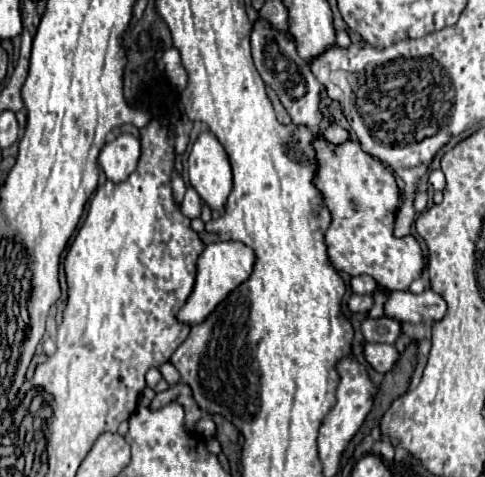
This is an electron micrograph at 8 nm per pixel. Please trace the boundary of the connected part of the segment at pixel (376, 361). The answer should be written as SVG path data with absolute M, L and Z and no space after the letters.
M365 344L365 360L375 372L389 372L397 362L399 352L391 344Z

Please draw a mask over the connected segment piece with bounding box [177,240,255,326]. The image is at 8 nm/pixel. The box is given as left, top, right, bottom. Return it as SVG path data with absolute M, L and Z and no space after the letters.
M229 240L229 242L213 242L213 244L205 246L205 250L201 252L201 256L197 260L195 288L193 288L189 300L185 302L185 306L179 310L177 318L181 322L187 322L189 326L201 324L213 312L213 308L231 294L231 290L235 290L241 282L245 282L249 278L249 274L253 272L253 262L255 262L253 250L241 242Z

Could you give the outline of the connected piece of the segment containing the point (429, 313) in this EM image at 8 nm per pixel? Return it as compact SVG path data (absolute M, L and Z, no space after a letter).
M425 290L423 294L387 292L385 316L397 322L421 324L425 320L441 320L445 316L445 310L445 300L433 290Z

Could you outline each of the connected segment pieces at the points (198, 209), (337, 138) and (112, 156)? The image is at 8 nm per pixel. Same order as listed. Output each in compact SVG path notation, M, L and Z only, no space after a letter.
M187 188L185 192L185 198L181 202L181 212L187 216L187 218L199 218L202 212L202 200L199 198L199 194L195 192L194 188Z
M331 126L331 128L321 128L321 136L325 138L325 140L329 140L329 142L333 142L333 144L341 144L341 142L345 142L345 140L349 140L351 136L347 134L347 130L343 130L341 126Z
M121 134L117 136L113 142L107 142L99 154L99 166L103 168L105 176L111 180L111 182L123 182L125 178L129 178L129 174L137 168L137 162L139 162L139 156L141 156L141 142L139 138L131 136L131 134Z

